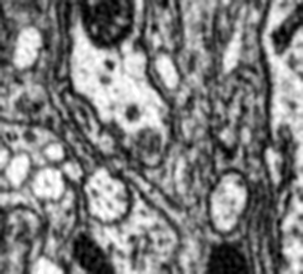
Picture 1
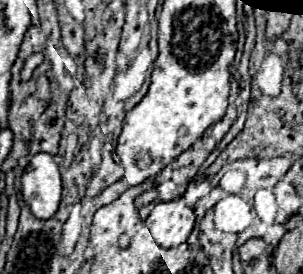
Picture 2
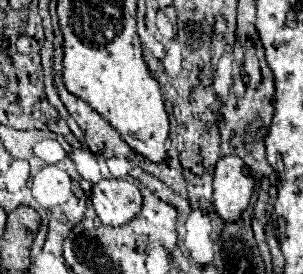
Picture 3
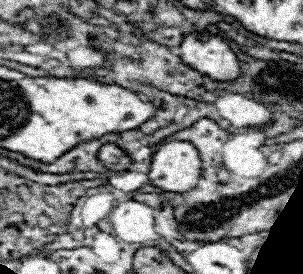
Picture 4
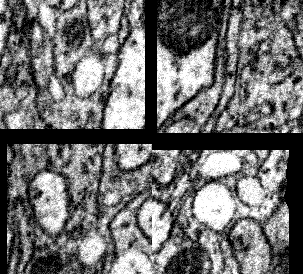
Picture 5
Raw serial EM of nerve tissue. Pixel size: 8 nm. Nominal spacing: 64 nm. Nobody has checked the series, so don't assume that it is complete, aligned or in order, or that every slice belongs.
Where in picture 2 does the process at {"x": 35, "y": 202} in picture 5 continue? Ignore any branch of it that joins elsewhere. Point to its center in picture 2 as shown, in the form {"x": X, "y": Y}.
{"x": 39, "y": 184}

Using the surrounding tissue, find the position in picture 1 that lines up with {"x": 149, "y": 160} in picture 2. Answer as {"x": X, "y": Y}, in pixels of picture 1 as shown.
{"x": 140, "y": 142}

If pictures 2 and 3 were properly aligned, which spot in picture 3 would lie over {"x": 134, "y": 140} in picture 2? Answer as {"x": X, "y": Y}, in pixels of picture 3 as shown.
{"x": 151, "y": 116}

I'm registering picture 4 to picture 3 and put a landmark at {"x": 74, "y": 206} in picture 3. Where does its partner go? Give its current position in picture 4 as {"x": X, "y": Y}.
{"x": 156, "y": 210}

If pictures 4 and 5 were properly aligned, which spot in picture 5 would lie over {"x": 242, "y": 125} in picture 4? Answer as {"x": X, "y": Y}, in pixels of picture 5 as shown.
{"x": 105, "y": 259}

